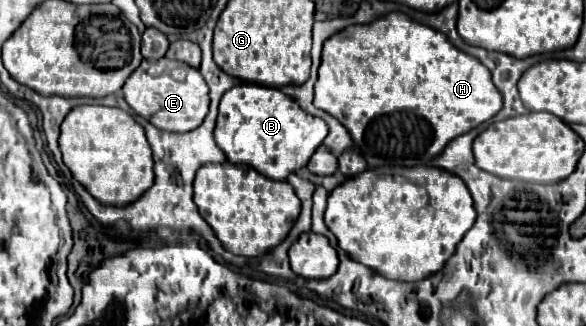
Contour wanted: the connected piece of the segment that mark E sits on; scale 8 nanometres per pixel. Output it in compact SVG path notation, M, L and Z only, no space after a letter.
M168 57L156 61L144 59L140 67L126 79L122 93L126 103L140 117L148 119L154 127L162 131L176 131L176 133L196 129L204 121L210 105L208 85L200 75L200 71L190 65L184 65L182 61L172 61Z

